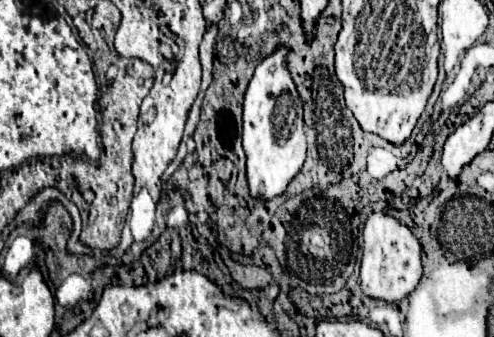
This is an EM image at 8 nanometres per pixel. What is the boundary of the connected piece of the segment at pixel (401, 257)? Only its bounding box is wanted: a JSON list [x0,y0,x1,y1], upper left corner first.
[360,213,420,303]

